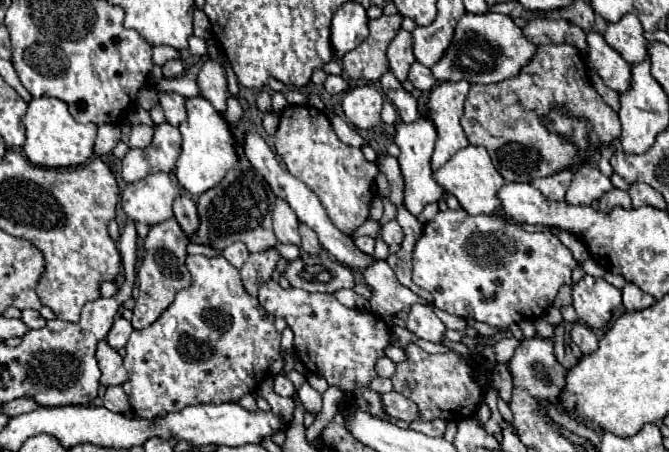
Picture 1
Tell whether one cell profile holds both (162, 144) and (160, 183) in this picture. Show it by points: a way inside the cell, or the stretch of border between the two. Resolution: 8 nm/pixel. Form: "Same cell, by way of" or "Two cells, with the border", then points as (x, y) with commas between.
Two cells, with the border (128, 184), (139, 182), (140, 180), (146, 178), (146, 176), (151, 176), (152, 174), (159, 174), (160, 172), (172, 175)

